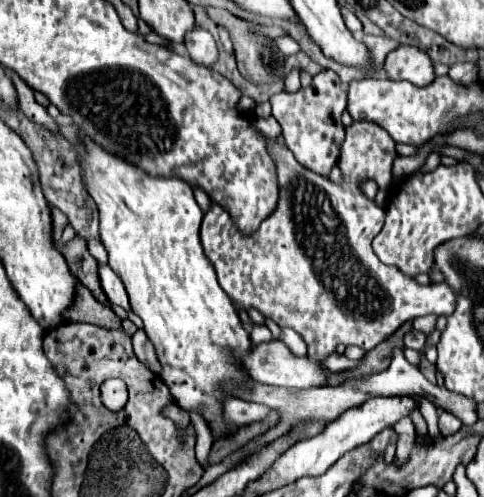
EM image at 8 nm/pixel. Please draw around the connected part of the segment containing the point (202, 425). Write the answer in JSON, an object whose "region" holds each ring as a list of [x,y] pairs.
{"region":[[[187,410],[187,412],[191,416],[191,424],[193,424],[195,438],[197,438],[197,444],[195,444],[197,460],[203,468],[207,468],[207,456],[209,456],[209,450],[211,450],[211,444],[213,444],[213,432],[199,412],[195,412],[195,410]]]}

